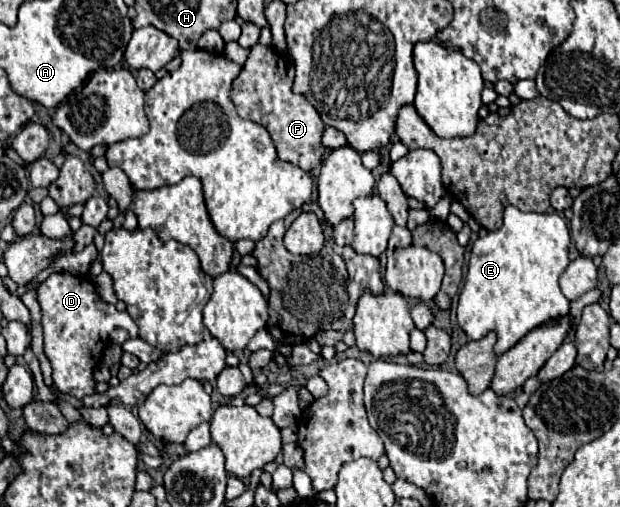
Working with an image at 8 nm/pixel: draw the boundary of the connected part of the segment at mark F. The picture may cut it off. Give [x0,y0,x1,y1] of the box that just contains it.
[232,45,326,171]

